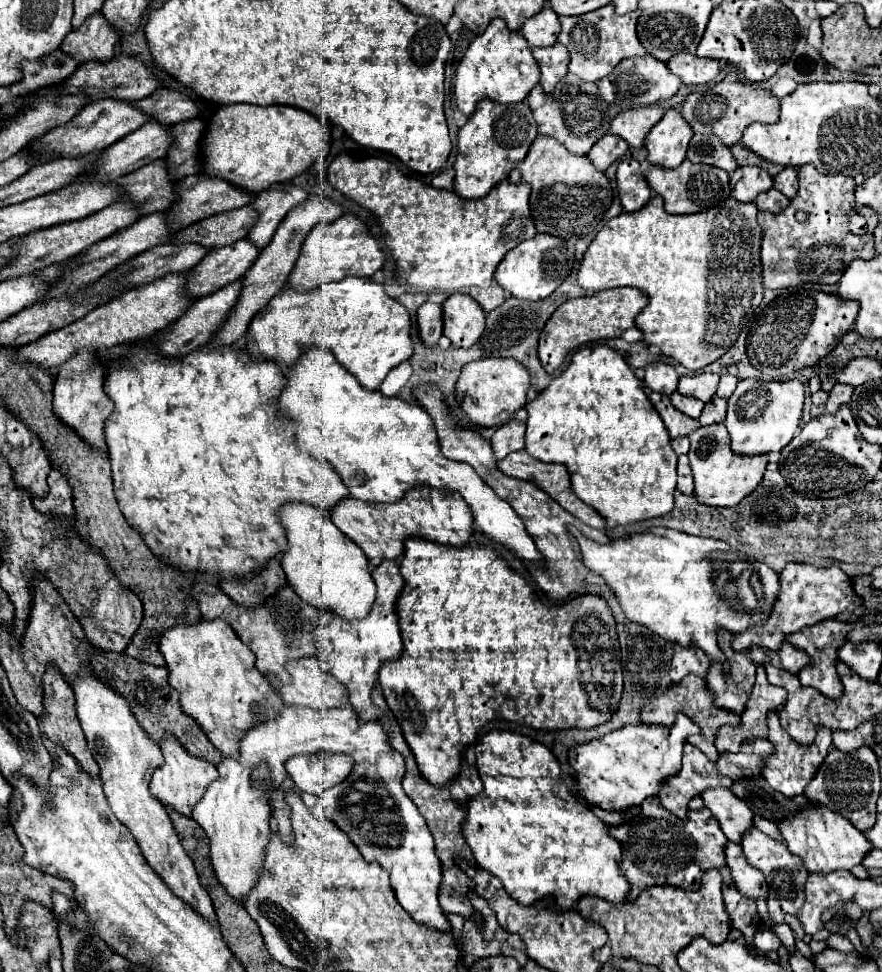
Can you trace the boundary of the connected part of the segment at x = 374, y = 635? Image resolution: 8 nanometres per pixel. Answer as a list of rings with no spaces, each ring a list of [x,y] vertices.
[[[383,561],[377,569],[373,569],[371,575],[377,583],[377,601],[365,619],[347,621],[333,613],[325,613],[319,621],[319,627],[315,629],[319,663],[323,671],[331,673],[341,685],[345,685],[359,723],[375,721],[381,717],[381,709],[375,707],[371,701],[371,691],[377,687],[381,665],[389,659],[397,659],[403,651],[401,633],[399,633],[399,617],[395,611],[397,597],[405,585],[399,573],[399,565],[397,561]]]

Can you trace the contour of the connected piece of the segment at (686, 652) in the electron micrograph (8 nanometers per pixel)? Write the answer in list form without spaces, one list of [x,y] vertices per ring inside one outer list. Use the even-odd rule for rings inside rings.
[[[673,647],[675,655],[671,661],[671,683],[681,683],[685,675],[697,675],[705,679],[709,675],[709,659],[695,647]]]

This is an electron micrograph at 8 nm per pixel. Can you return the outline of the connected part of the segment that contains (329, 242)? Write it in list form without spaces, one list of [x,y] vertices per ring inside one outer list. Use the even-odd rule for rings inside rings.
[[[341,215],[333,223],[317,225],[311,229],[303,241],[301,255],[289,275],[287,287],[295,291],[309,291],[323,283],[341,281],[349,275],[353,277],[371,277],[383,265],[383,253],[375,243],[375,237],[367,231],[365,223],[355,215]]]

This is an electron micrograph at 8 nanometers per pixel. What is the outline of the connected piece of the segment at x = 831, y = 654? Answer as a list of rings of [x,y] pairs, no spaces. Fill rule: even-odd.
[[[825,621],[825,623],[817,623],[809,629],[803,629],[803,631],[797,631],[793,635],[787,637],[787,641],[797,647],[797,649],[803,649],[809,657],[813,657],[813,663],[803,667],[801,673],[799,673],[799,681],[801,685],[805,687],[813,687],[817,691],[821,691],[825,697],[837,701],[841,695],[843,695],[843,683],[835,671],[835,665],[839,663],[839,657],[837,657],[837,649],[843,647],[843,643],[847,641],[847,633],[853,629],[851,623],[843,623],[843,621]]]

